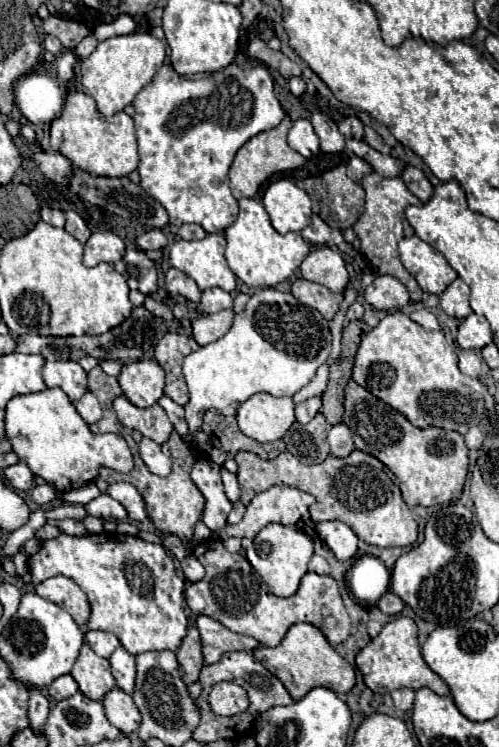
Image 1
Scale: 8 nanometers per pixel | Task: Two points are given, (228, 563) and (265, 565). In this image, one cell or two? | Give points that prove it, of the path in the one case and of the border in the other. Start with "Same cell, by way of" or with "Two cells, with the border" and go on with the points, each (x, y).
Two cells, with the border (243, 553), (249, 564), (268, 585), (270, 592), (279, 597), (293, 596), (298, 591), (304, 574), (308, 571)

